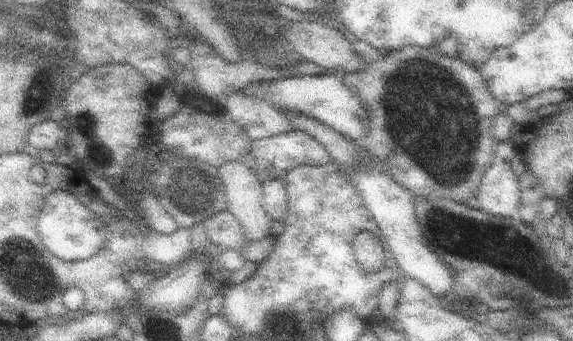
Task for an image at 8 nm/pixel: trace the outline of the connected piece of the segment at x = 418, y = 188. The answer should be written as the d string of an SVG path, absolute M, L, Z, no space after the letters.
M404 46L402 50L392 50L380 62L368 62L360 72L340 75L340 80L360 96L372 128L363 140L363 145L384 162L392 178L407 191L422 198L452 198L468 206L477 206L476 192L480 188L486 170L492 166L499 142L493 133L494 118L499 114L499 104L488 92L482 74L468 66L459 57L450 58L440 52L439 46L420 48Z

